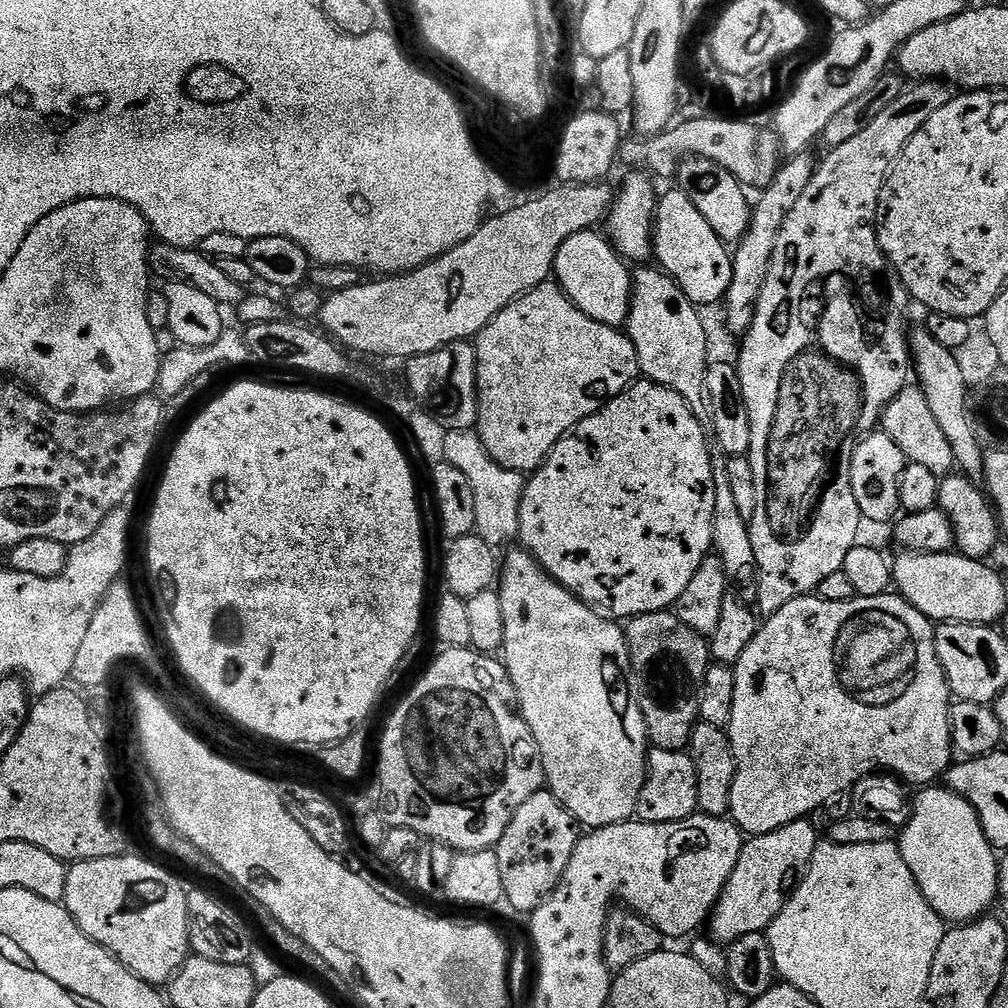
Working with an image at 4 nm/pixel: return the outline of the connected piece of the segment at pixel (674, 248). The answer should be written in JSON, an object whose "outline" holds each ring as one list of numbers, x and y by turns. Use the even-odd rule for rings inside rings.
{"outline":[[673,190,657,199,652,246,655,263,676,281,692,304,719,305,723,301,730,290,732,252,729,245,710,230,710,222,698,214,698,206,690,202,685,192]]}

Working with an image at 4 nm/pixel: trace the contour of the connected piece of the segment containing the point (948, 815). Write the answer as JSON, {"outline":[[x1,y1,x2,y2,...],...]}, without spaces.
{"outline":[[928,786,914,796,912,815,907,824,903,826,898,836,898,847,906,866,910,866,910,874,914,874,914,882,922,890,922,894,930,902,941,920,952,926,967,924,974,920,979,920,985,915,988,907,997,903,998,897,998,863,997,853,992,847,992,843,986,838,982,830,982,822,970,806,966,798,962,798,947,786]]}

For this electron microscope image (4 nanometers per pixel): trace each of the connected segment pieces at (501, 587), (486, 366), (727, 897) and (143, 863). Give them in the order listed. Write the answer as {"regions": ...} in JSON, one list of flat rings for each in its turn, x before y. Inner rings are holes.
{"regions":[[[527,550,512,552,508,557,503,557,502,567,498,572,498,591,502,598,502,618,506,618,506,638,502,649,502,663,508,669,508,676,512,680,512,689,516,691,516,704,524,721,530,726,534,738,538,742,540,757,544,763,544,779,547,787,570,810,577,825,585,829,605,828,611,824,625,823,636,815,638,794,644,785,644,777,648,775,648,758,650,741,648,727,640,709,640,701,628,689,628,683,633,683,632,659,628,649,628,637,625,629,620,628,615,619,609,618,605,613,595,609,591,604,577,598,573,592,568,592,553,576,545,573,544,567,537,562,532,553]],[[555,282,539,284,534,290,524,293,523,296,518,297,510,306,503,308,475,336,474,347,476,350,476,401,478,402,478,418,476,419,475,431,479,432,486,450,490,454,490,458,494,458,494,462,498,462,515,472,525,474,535,472,544,463,544,459,552,453,552,447,563,436,568,435,587,416,593,416,594,413,600,411,615,396,620,396,627,388,631,388,633,384,637,383,638,377,641,375,638,354,634,350,631,338,621,331,620,328,611,328,597,320,591,320,586,314,582,314,582,310,578,310,578,306,574,306,572,299]],[[808,818,796,820,794,823,782,826,770,834,753,836,745,843,744,849,740,851,738,866,734,866,734,874,730,874,730,878,712,910,710,917,711,939,727,946,746,934,764,932,771,926,776,915,784,909,784,903,791,896,792,891,796,889,796,885,804,879,810,862,814,858,818,837,816,837,816,828,811,824,812,822]],[[128,855,73,863,68,868,66,894,62,903,76,919,77,926,95,944,102,945,123,968,129,968,136,977,150,985,164,986,190,955,186,910,188,892,162,865,155,864,152,860,143,860,140,856]]]}

